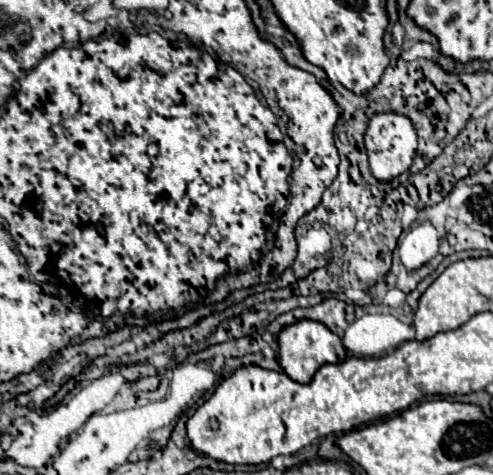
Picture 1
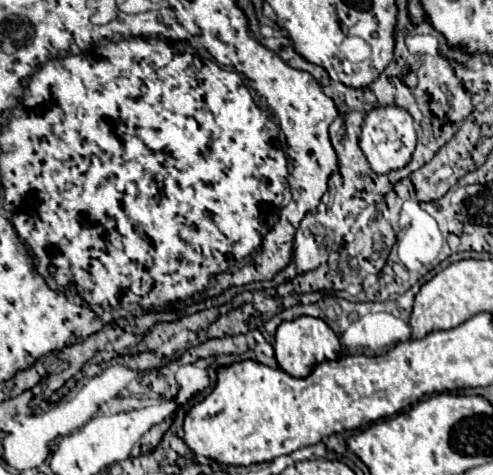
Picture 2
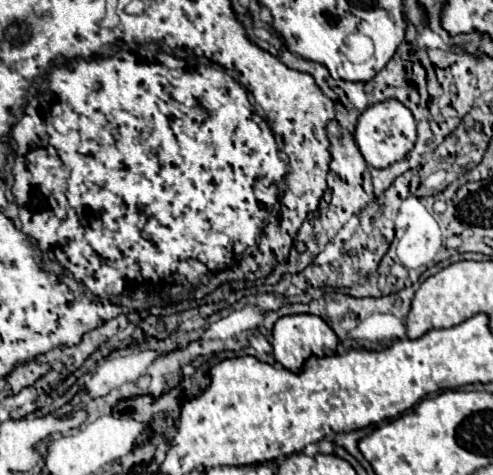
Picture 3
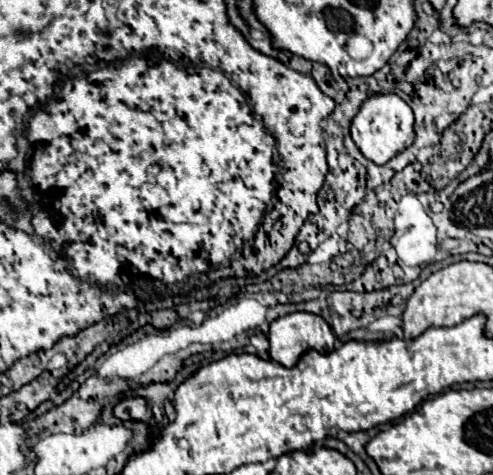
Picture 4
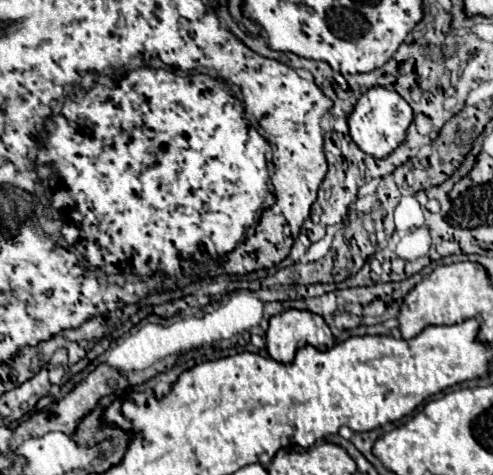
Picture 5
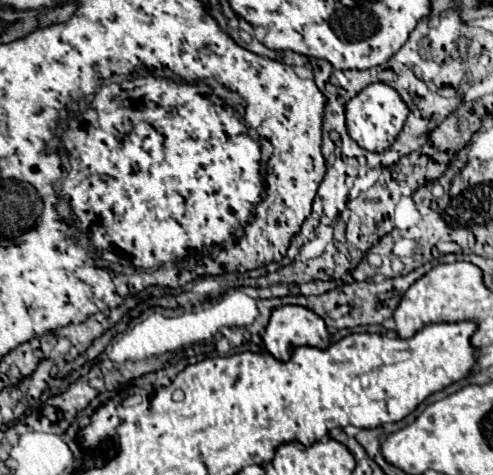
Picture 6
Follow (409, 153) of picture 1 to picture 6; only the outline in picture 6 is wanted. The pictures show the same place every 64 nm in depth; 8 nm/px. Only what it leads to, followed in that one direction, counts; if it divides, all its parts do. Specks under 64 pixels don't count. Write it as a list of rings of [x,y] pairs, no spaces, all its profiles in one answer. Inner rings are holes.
[[[370,84],[366,86],[360,94],[356,94],[348,106],[346,106],[346,126],[350,132],[350,138],[354,142],[358,142],[358,146],[362,146],[368,152],[384,152],[386,148],[392,146],[392,142],[396,140],[396,136],[402,132],[404,122],[408,118],[408,106],[404,104],[404,100],[400,98],[400,94],[382,84]]]

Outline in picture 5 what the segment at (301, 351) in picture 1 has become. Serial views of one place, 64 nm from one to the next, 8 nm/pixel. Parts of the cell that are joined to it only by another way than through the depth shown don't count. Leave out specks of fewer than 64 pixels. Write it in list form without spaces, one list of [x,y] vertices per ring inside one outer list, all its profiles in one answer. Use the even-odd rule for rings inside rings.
[[[288,310],[270,318],[266,342],[270,358],[282,364],[290,364],[302,346],[314,346],[316,350],[334,346],[332,332],[324,318],[308,310]]]

